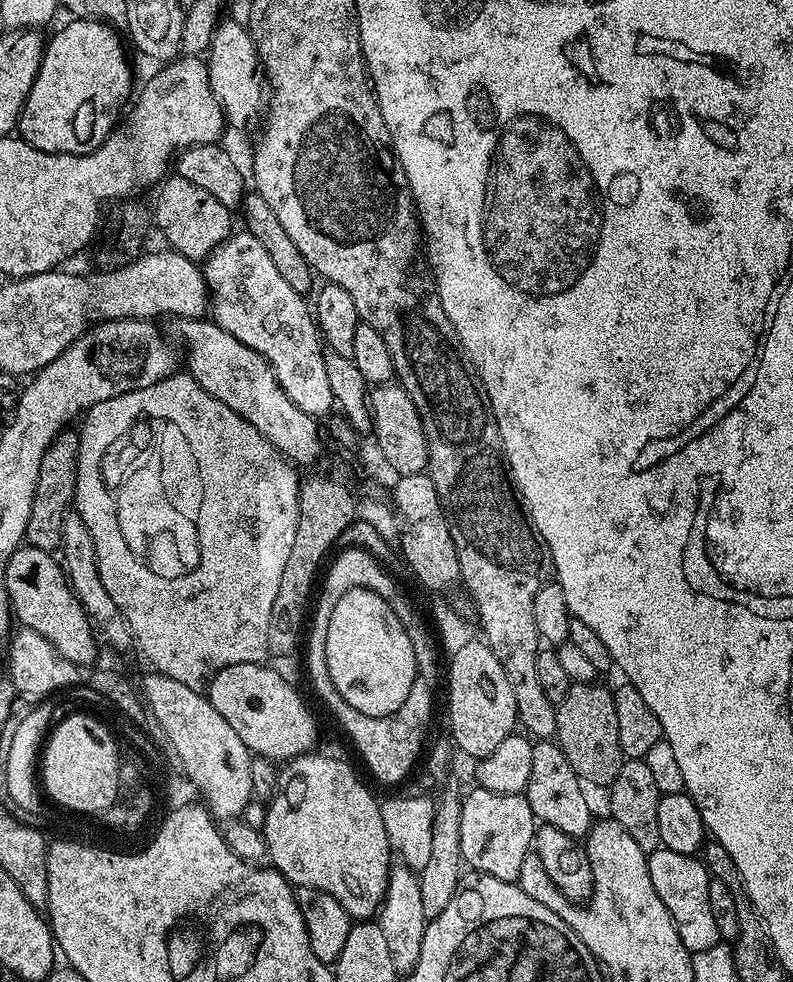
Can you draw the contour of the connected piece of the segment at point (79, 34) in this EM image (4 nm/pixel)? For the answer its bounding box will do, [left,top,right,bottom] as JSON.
[18,18,133,156]

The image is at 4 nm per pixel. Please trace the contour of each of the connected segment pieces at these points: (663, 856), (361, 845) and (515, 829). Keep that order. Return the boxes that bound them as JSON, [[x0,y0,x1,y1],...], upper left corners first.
[[648,846,721,954],[262,755,394,922],[460,786,538,882]]

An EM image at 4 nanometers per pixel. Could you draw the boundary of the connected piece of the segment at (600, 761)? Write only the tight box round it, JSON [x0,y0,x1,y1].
[554,682,626,790]

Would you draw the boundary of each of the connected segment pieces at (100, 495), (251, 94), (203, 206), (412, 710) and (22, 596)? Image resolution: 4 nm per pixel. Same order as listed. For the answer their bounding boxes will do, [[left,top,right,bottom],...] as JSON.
[[74,374,302,690],[206,19,266,128],[154,175,233,262],[306,548,432,785],[6,546,98,666]]

